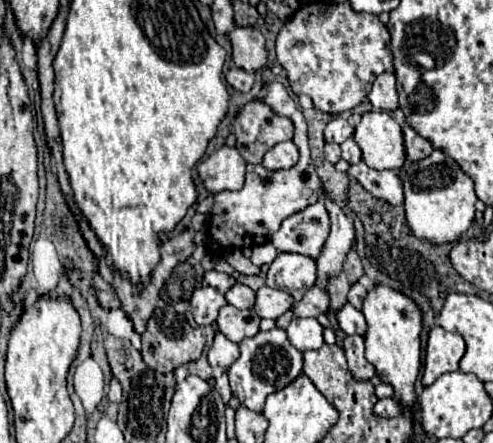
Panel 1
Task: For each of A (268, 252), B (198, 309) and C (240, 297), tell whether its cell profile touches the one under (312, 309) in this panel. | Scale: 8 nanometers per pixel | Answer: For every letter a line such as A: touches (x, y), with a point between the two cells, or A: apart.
A: apart
B: apart
C: apart

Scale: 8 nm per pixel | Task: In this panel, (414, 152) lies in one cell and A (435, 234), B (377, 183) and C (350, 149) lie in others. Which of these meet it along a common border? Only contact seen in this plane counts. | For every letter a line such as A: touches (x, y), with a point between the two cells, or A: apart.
A: touches (420, 159)
B: apart
C: apart

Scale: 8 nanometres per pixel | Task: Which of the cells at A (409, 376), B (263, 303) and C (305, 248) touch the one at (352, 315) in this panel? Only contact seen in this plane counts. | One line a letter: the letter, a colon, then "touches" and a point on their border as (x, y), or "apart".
A: touches (365, 320)
B: apart
C: apart

